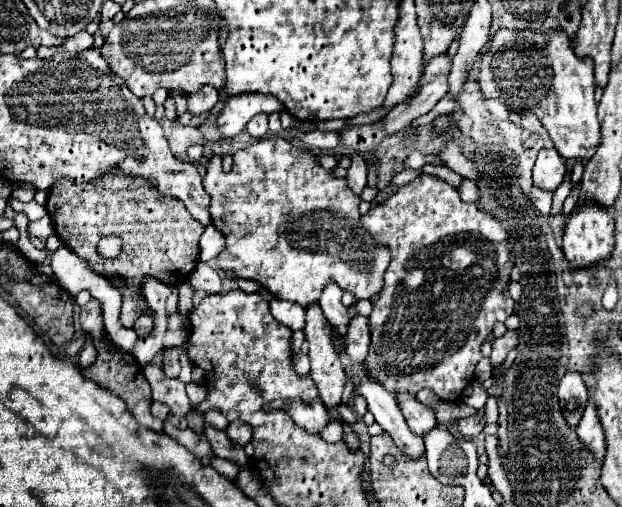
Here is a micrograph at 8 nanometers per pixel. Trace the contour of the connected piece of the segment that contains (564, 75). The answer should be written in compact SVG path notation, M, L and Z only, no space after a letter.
M499 29L491 39L491 49L479 55L479 87L487 99L501 101L513 113L533 113L547 129L555 149L565 159L591 159L599 145L597 103L593 99L593 59L579 59L571 39L561 31L531 31L531 29Z

